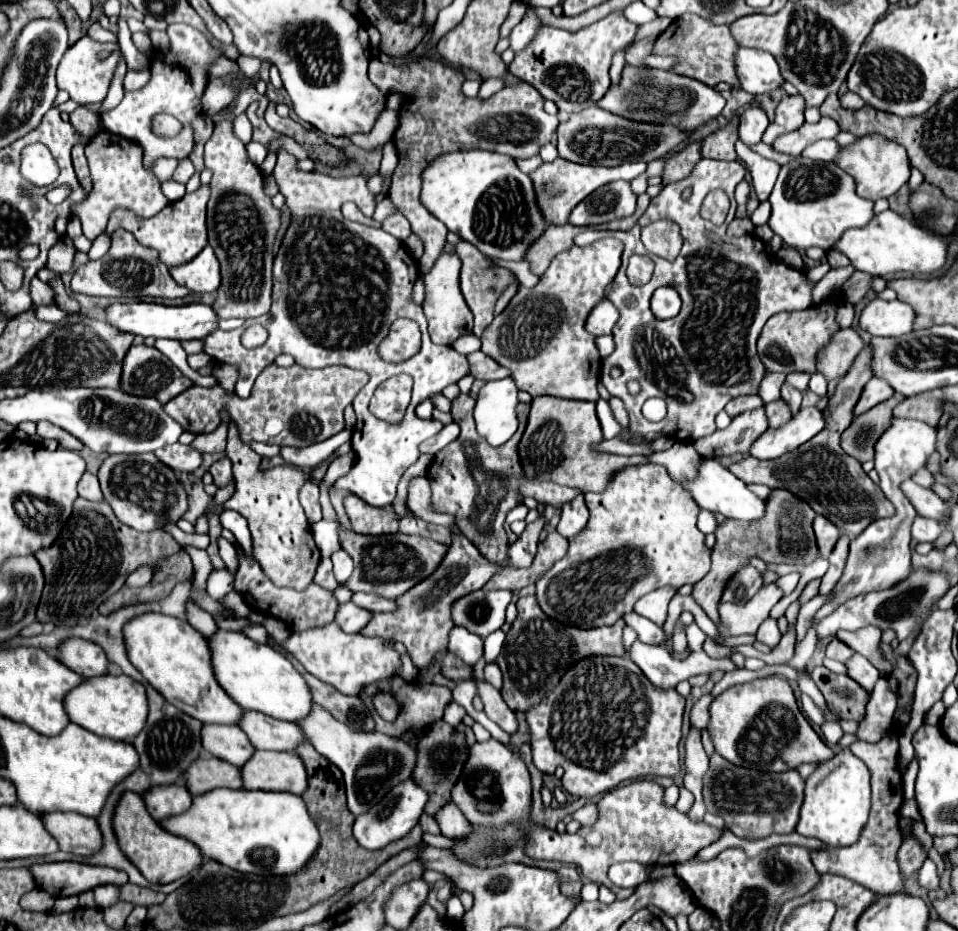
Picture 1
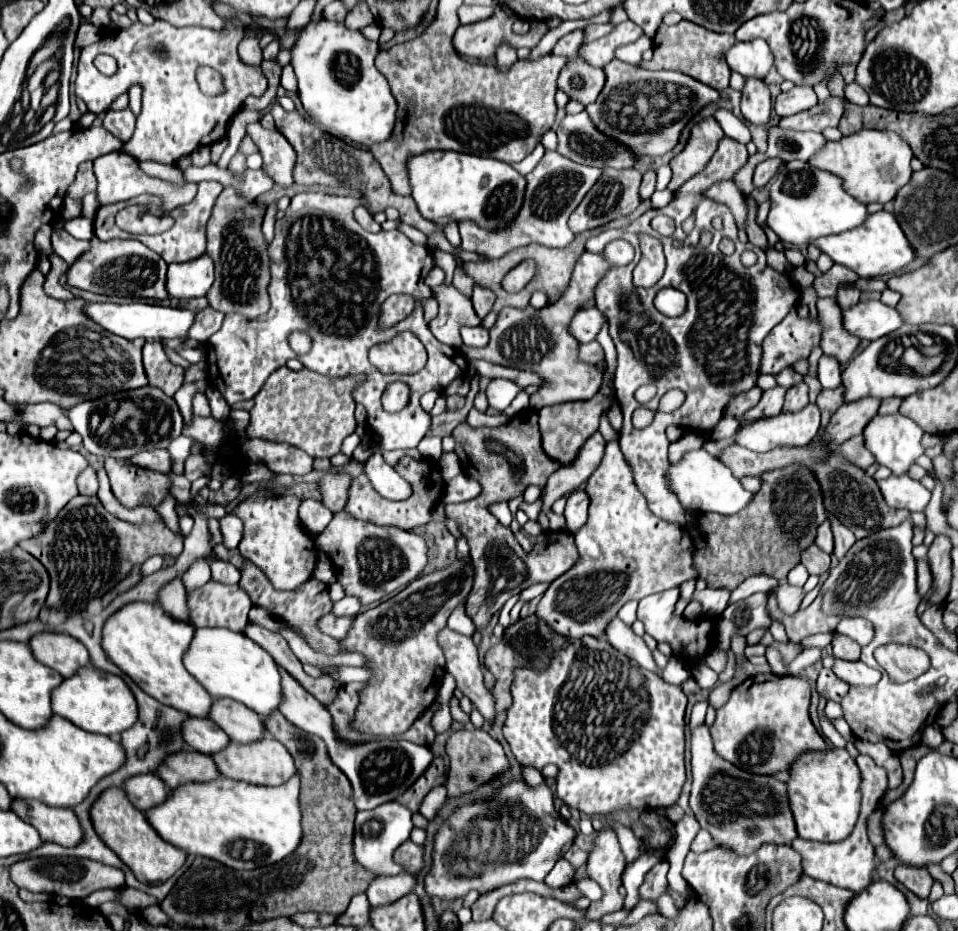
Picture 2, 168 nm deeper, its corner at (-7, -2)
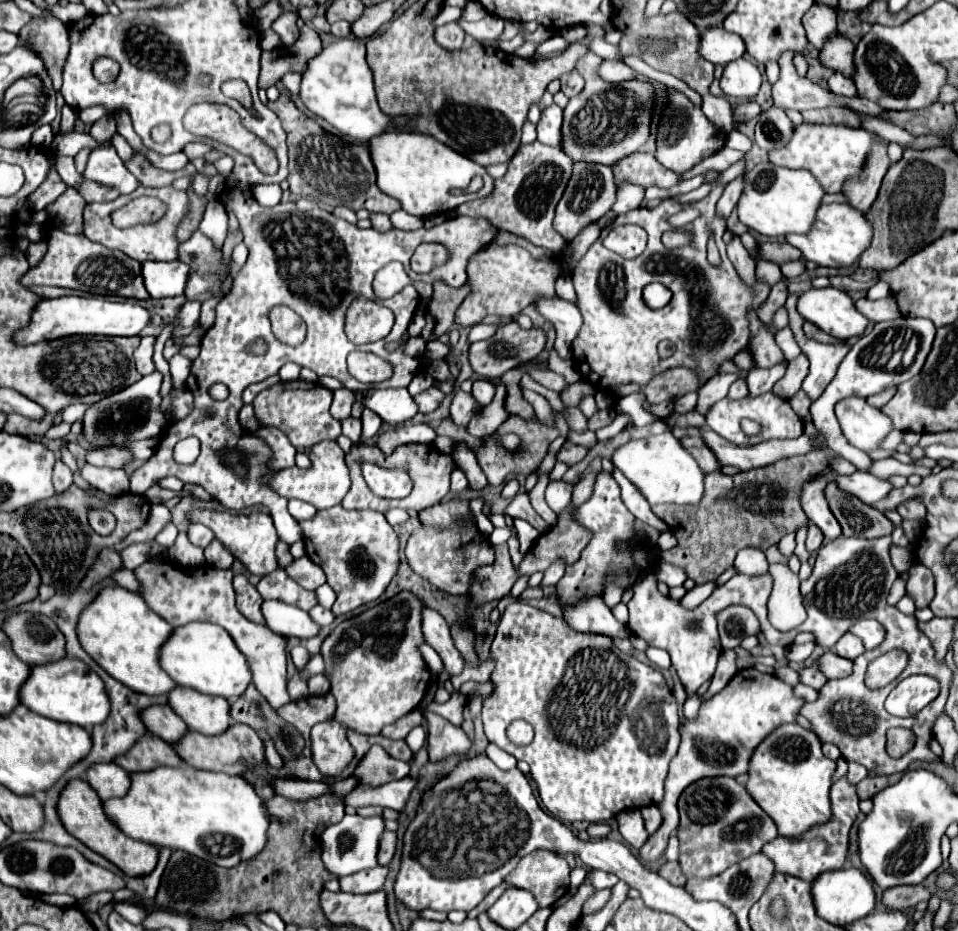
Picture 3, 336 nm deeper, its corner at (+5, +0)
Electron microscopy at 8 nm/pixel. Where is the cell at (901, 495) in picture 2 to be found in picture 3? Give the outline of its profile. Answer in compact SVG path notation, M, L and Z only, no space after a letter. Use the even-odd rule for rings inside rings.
M858 470L854 474L850 474L850 476L836 474L834 482L842 492L852 494L852 496L860 498L866 504L874 504L874 502L886 498L886 494L892 488L888 480L882 480L882 478L876 478L876 476L868 474L868 472L858 472Z

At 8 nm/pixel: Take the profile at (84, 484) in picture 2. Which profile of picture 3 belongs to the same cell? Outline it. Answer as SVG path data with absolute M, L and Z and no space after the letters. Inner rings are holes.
M56 460L56 464L54 464L52 484L54 484L56 492L62 492L62 490L66 490L72 484L72 472L70 472L70 468L62 460Z

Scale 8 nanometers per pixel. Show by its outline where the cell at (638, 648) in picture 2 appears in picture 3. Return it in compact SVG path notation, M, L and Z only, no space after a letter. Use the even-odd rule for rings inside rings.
M588 596L578 600L578 604L566 604L564 608L564 620L576 632L596 632L616 638L630 636L630 630L612 616L600 596Z

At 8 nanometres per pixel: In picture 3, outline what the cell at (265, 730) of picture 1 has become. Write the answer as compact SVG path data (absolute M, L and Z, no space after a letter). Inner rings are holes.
M176 686L168 694L168 706L190 730L200 734L222 734L230 726L230 704L222 696L208 696Z

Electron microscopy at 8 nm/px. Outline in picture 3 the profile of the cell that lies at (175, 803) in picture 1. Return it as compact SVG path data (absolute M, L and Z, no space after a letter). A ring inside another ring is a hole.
M114 762L92 764L86 770L86 782L96 790L102 800L124 796L130 788L130 774L116 766Z

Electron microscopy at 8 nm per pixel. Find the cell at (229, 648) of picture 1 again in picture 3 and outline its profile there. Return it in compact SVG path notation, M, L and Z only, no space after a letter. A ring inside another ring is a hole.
M190 622L182 628L174 628L170 638L160 648L158 662L162 670L176 682L176 686L194 688L202 694L222 696L228 702L242 694L252 682L246 658L236 650L230 634L224 628L208 622Z

